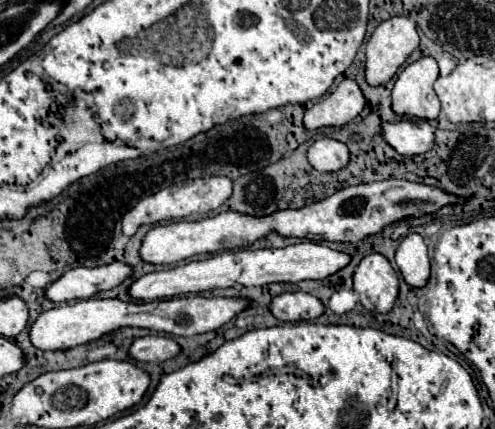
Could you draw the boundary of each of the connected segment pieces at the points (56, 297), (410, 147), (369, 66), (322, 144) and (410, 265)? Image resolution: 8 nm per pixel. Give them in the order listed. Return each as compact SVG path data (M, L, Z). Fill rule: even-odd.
M118 261L94 269L74 267L66 271L62 277L58 277L54 283L50 283L44 291L44 297L52 303L90 299L92 295L100 291L108 291L114 285L122 283L126 277L130 277L130 273L132 269Z
M428 121L382 123L384 141L400 155L420 155L434 145L434 129Z
M392 17L382 21L366 45L366 81L370 85L388 83L418 43L420 37L412 19Z
M318 139L308 147L308 163L316 171L338 171L350 161L348 147L336 139Z
M412 233L402 239L398 251L396 251L396 265L402 273L402 279L412 289L426 287L430 279L430 259L426 251L426 243L420 235Z

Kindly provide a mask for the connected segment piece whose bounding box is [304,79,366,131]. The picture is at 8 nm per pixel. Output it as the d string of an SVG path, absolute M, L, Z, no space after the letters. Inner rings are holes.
M344 79L330 95L314 103L304 115L308 131L318 127L342 127L350 123L366 105L362 89L354 79Z

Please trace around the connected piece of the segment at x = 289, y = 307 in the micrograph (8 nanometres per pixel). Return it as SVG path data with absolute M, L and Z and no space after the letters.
M282 293L272 299L270 311L276 319L288 323L314 321L324 313L324 303L310 293Z

